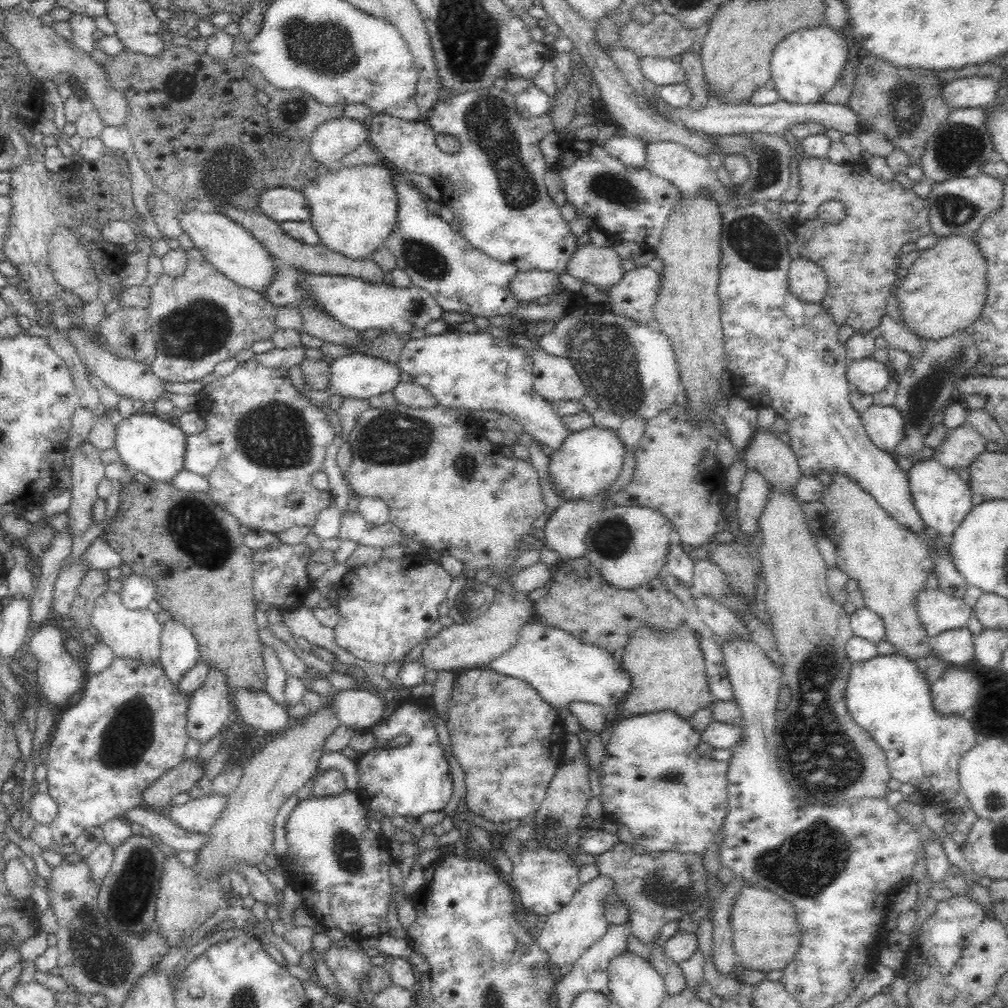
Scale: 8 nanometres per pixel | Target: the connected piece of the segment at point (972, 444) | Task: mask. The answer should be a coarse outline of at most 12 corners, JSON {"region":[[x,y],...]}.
{"region":[[966,421],[948,429],[933,458],[948,469],[967,468],[986,439]]}

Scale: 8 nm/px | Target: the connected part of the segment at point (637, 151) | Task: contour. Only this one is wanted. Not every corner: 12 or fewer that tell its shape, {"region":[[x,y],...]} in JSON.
{"region":[[614,134],[600,145],[628,166],[644,166],[645,143]]}

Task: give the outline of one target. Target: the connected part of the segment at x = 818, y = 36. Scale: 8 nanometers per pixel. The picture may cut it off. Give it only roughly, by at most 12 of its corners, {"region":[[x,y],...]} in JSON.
{"region":[[826,25],[782,39],[770,62],[778,100],[820,102],[849,56]]}

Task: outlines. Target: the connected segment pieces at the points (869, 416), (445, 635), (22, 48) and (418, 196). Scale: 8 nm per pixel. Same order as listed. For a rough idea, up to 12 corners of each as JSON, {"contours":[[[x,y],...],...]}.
{"contours":[[[872,404],[861,414],[873,445],[893,453],[904,438],[894,405]],[[535,602],[488,607],[443,628],[423,652],[430,670],[486,666],[536,622]],[[4,10],[8,41],[42,84],[84,89],[105,126],[130,107],[104,66],[31,11]],[[396,178],[384,245],[444,311],[508,316],[516,266],[493,260]]]}

